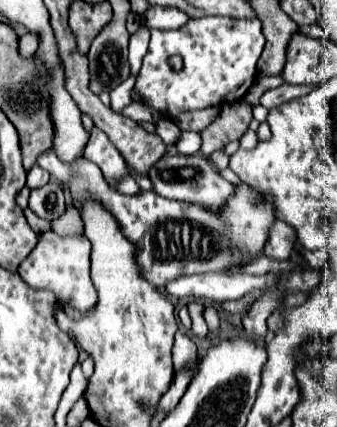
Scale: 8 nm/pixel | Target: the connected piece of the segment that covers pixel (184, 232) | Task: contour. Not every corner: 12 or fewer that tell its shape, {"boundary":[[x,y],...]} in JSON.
{"boundary":[[50,151],[38,165],[110,211],[158,289],[262,257],[272,195],[246,183],[214,213],[118,193]]}

